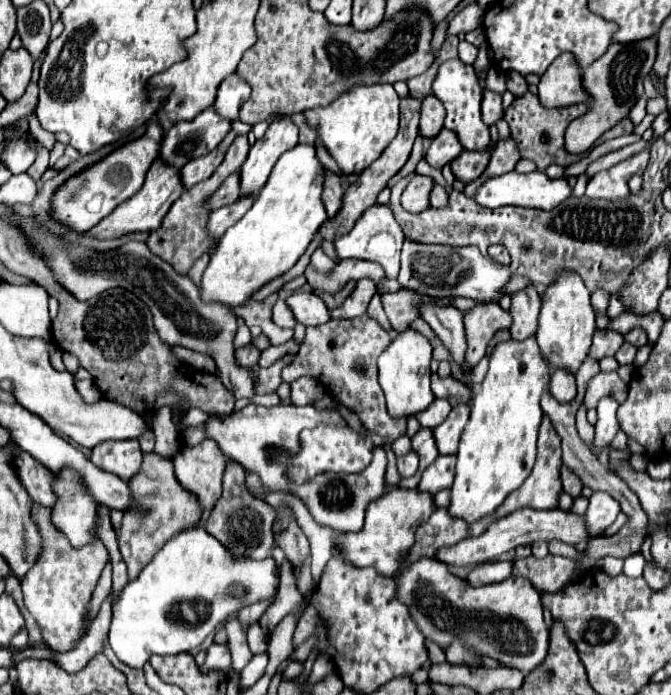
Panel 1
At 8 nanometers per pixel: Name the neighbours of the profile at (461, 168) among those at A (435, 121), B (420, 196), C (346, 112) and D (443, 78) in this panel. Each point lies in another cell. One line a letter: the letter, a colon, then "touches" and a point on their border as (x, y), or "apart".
A: apart
B: apart
C: apart
D: touches (478, 149)

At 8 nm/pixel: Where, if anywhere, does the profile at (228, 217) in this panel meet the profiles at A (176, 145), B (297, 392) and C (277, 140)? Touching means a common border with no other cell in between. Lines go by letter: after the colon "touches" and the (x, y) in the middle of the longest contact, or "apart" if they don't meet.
A: apart
B: apart
C: touches (247, 196)

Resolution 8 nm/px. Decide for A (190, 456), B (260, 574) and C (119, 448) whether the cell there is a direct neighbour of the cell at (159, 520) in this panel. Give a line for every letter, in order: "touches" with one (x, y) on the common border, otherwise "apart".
A: touches (184, 486)
B: touches (159, 550)
C: touches (138, 468)

